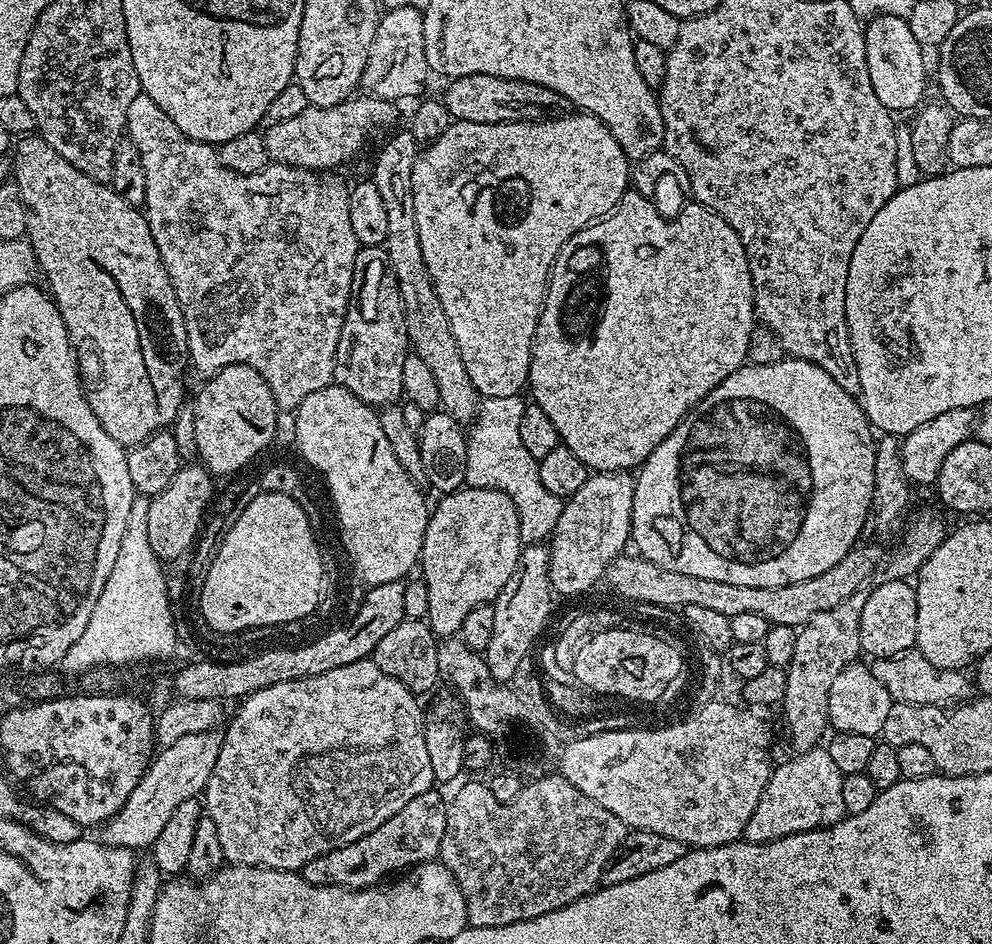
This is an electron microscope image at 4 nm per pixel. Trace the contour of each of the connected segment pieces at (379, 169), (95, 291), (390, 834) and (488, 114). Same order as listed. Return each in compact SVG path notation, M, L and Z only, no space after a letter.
M409 130L395 132L381 146L370 172L374 186L378 186L382 193L382 203L386 206L386 218L389 221L382 246L390 258L394 278L398 278L398 294L402 294L411 351L422 358L422 362L426 362L426 367L434 374L440 408L449 412L459 424L468 426L476 418L482 397L474 382L470 382L470 374L466 374L458 342L454 342L454 330L450 330L446 310L442 310L442 302L438 302L430 270L426 270L426 258L422 258L422 241L418 239L418 222L414 218L414 162L420 157L422 145Z
M29 134L27 136L19 137L14 144L14 152L17 152L17 156L14 156L14 183L18 186L18 190L22 194L22 202L26 202L26 210L28 211L28 230L26 233L26 239L29 244L31 244L34 254L36 255L36 262L39 271L42 273L44 271L44 276L48 279L48 284L46 283L47 291L50 293L53 300L56 302L56 309L62 314L62 318L67 322L69 333L81 336L84 340L89 340L92 343L92 348L96 351L96 360L100 363L100 389L96 393L91 393L88 396L88 405L94 410L94 414L98 418L98 422L102 426L102 430L106 430L106 434L110 434L110 438L114 438L119 444L125 446L131 446L134 444L141 444L146 438L150 438L156 432L165 431L171 424L176 420L176 415L180 408L185 407L186 400L184 400L184 364L186 368L186 361L189 359L188 354L188 339L186 338L186 322L182 318L182 310L180 309L180 303L178 298L174 294L174 286L170 282L170 278L166 274L166 266L162 262L162 258L158 254L158 246L154 246L154 234L150 234L150 226L148 225L148 220L144 216L141 209L130 206L130 202L126 202L122 198L118 198L118 194L114 189L107 183L90 178L86 174L82 174L82 170L74 170L74 166L70 166L70 162L66 162L66 158L62 158L62 154L58 154L52 149L48 143L39 134Z
M433 790L418 794L418 798L410 798L410 802L406 802L406 806L402 806L394 818L386 818L378 830L370 830L370 834L358 838L358 842L338 846L338 850L330 850L314 858L314 862L306 862L302 870L306 882L339 888L373 888L393 874L435 861L440 854L448 809L448 800L440 797L438 792Z
M466 74L453 76L447 81L448 89L442 95L442 101L453 121L482 122L534 122L535 120L556 120L573 111L572 103L562 94L554 94L538 82L526 82L514 78L502 78L494 74Z

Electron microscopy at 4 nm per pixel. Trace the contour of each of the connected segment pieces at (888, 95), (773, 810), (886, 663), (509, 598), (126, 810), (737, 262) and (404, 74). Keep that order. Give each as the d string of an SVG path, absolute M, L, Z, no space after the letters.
M902 16L871 17L864 30L864 41L870 83L874 86L874 94L878 94L878 102L882 102L882 106L886 106L893 114L904 112L907 108L915 109L925 99L923 96L924 87L928 84L928 64L924 61L926 50L918 38L914 38L907 19Z
M827 747L812 748L808 752L799 752L789 757L785 764L777 763L773 767L766 782L766 790L762 798L758 798L758 806L754 806L754 814L750 814L750 822L746 822L743 839L750 844L765 844L771 840L786 838L790 834L809 832L815 828L829 828L846 815L842 806L842 782L845 777L838 770L838 766L834 766Z
M919 650L894 654L890 658L873 659L870 667L874 678L886 686L889 697L897 704L917 704L918 706L938 706L955 708L974 696L974 684L964 677L965 673L958 668L939 668L934 662L926 662Z
M543 543L526 544L521 547L518 566L514 566L514 574L510 574L510 582L502 586L502 590L492 604L494 610L494 635L490 638L490 646L486 646L483 658L486 666L490 666L490 674L501 682L510 682L514 678L514 670L518 670L518 665L523 660L529 659L532 647L536 644L536 639L544 632L544 627L548 624L548 619L552 616L552 600L554 593L550 582L550 554Z
M213 730L202 734L186 734L186 738L178 738L178 742L163 745L142 774L142 782L138 782L130 798L126 798L126 806L122 806L114 818L103 824L103 843L109 844L111 848L133 850L151 846L165 828L170 814L178 810L178 805L195 800L203 793L204 787L210 782L210 774L214 774L214 762L218 762L218 750L223 741L223 735Z
M629 190L622 194L615 212L609 212L603 220L587 224L585 228L578 230L578 234L571 236L556 255L532 339L526 388L529 393L532 391L531 399L534 403L542 406L542 411L549 416L550 422L554 422L554 430L558 430L560 442L574 450L574 455L582 458L584 465L593 473L636 470L684 421L684 415L699 400L706 398L706 394L710 394L710 390L717 388L727 376L745 367L749 359L748 347L752 344L752 323L755 325L757 320L750 266L746 262L742 238L738 238L736 231L721 216L695 202L685 203L676 217L668 219L655 209L649 197L643 196L638 190Z
M410 6L387 9L374 30L374 42L370 42L366 70L360 79L363 91L380 100L401 102L418 95L428 79L430 73L426 62L423 11Z

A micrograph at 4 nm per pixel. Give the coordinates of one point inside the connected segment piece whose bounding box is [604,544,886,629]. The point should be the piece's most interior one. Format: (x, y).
(634, 577)

